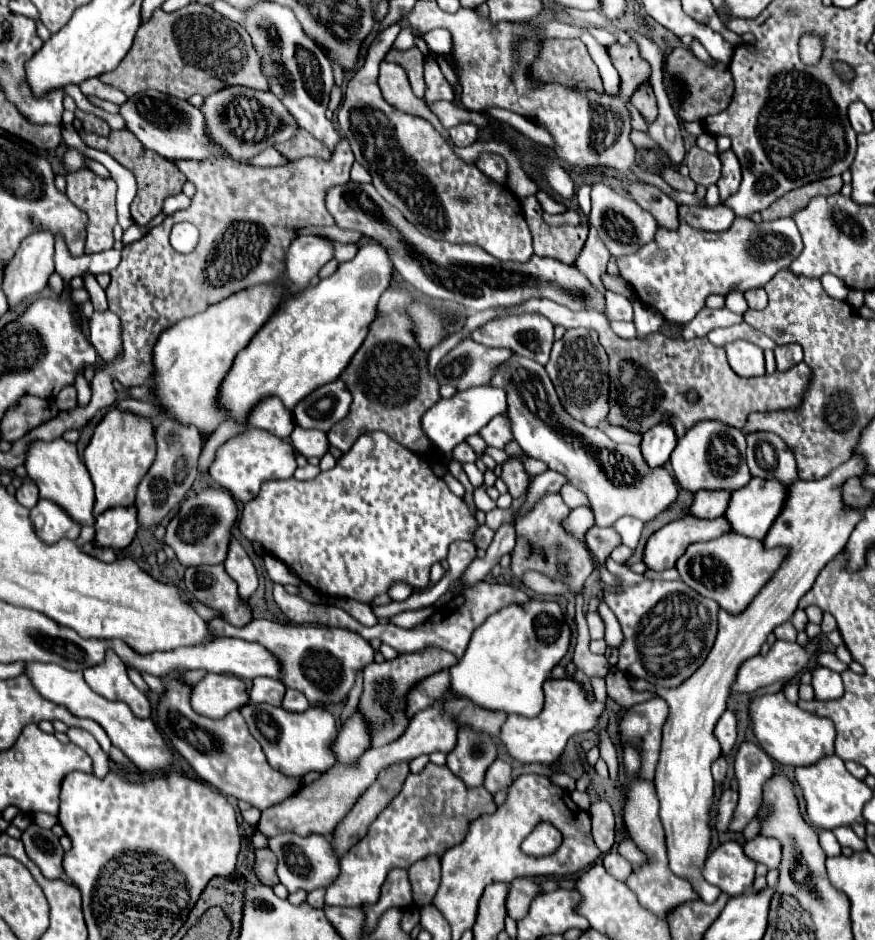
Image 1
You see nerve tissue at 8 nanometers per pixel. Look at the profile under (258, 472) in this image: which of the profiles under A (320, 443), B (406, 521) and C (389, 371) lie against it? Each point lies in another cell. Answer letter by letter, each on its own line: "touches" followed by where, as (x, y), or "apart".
A: touches (292, 445)
B: touches (266, 481)
C: apart

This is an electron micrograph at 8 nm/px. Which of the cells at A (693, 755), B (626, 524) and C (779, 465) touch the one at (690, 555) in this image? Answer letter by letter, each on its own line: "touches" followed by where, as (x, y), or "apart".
A: touches (765, 582)
B: apart
C: apart

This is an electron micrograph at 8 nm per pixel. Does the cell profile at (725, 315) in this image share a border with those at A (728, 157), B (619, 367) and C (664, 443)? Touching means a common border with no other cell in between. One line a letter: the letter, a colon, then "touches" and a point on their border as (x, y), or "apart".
A: apart
B: touches (690, 339)
C: apart

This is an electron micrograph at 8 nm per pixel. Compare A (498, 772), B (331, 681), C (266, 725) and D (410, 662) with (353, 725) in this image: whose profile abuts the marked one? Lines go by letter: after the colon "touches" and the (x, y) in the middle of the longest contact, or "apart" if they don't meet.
A: apart
B: apart
C: touches (334, 743)
D: touches (366, 727)

